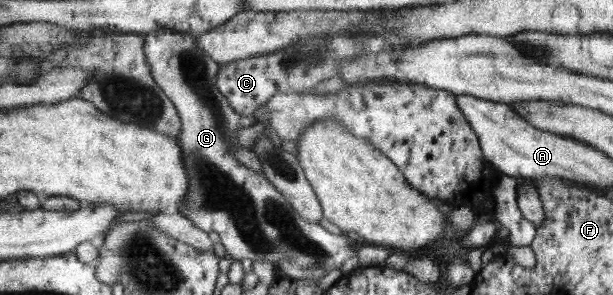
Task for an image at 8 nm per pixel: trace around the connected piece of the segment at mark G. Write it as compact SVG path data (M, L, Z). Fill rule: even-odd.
M161 28L145 36L144 54L152 76L162 92L174 103L182 121L178 143L183 148L184 164L188 169L189 189L184 203L178 212L185 215L197 229L214 231L221 238L226 254L233 259L270 261L278 268L283 260L295 261L303 269L322 268L327 272L340 270L347 259L357 256L344 235L333 235L321 225L309 223L295 211L288 200L277 191L276 186L262 174L236 159L232 145L239 144L236 138L238 129L253 126L257 119L241 115L230 106L228 99L220 92L218 81L219 64L203 51L196 38L189 33Z

